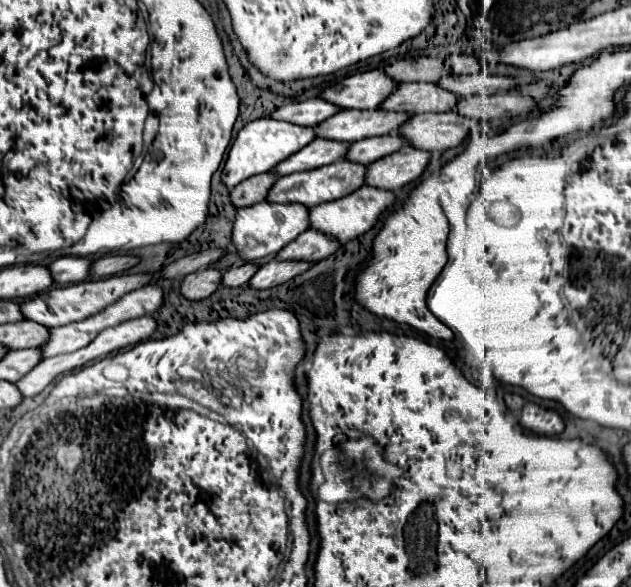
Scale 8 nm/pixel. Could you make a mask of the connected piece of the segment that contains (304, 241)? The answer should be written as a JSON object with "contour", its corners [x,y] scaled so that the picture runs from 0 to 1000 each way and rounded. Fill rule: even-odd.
{"contour":[[[488,390],[475,397],[463,414],[456,414],[437,441],[479,441],[479,445],[507,445],[526,431],[532,431],[539,411],[520,404],[520,397],[507,397],[504,390]]]}

